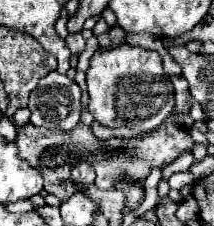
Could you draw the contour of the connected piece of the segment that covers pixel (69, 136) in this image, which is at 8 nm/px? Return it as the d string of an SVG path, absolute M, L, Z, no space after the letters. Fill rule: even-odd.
M173 75L171 83L175 87L175 107L173 113L157 127L157 131L151 131L147 135L143 135L141 139L127 139L127 137L111 137L107 141L95 139L93 131L89 125L79 123L75 129L71 131L61 131L61 129L41 129L41 127L33 127L31 123L17 129L17 147L19 147L19 155L29 161L29 165L33 165L47 183L47 193L53 195L63 195L63 187L71 187L69 181L69 173L75 165L75 161L89 161L97 173L97 185L103 189L113 189L113 181L117 181L117 177L133 177L133 181L145 181L145 177L151 173L151 169L159 167L163 169L165 165L173 163L183 151L191 151L195 141L189 135L189 131L185 127L181 127L173 117L183 113L189 115L191 109L191 93L187 89L187 81L183 75Z

